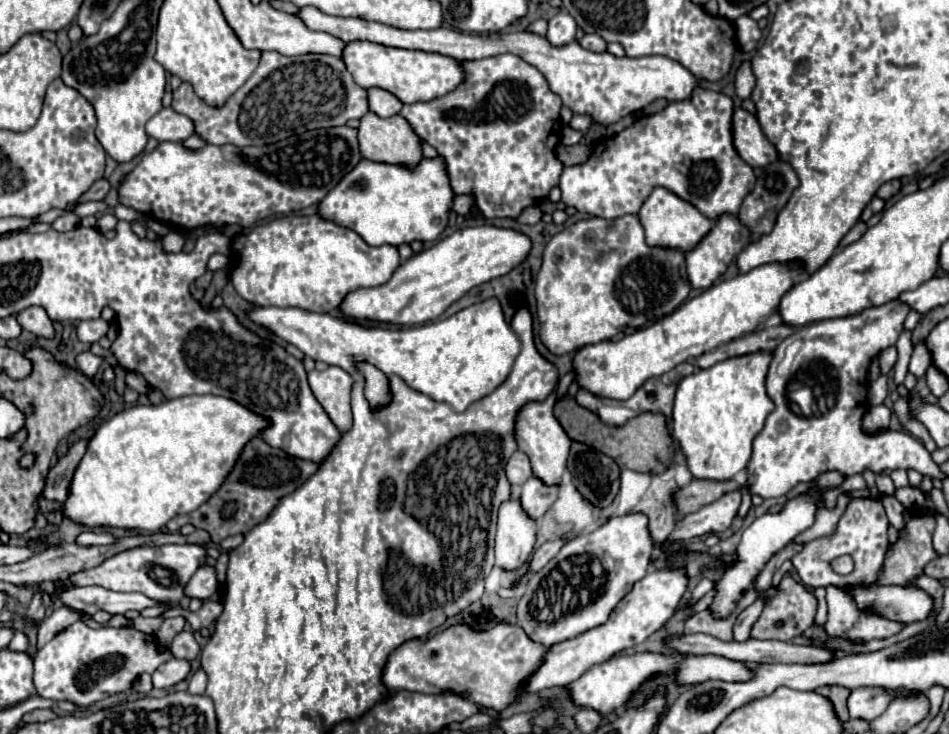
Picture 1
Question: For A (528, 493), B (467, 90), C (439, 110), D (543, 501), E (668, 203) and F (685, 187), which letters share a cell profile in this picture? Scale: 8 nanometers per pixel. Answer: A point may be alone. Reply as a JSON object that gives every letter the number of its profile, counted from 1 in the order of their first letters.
{"A":1,"B":2,"C":2,"D":1,"E":3,"F":4}

